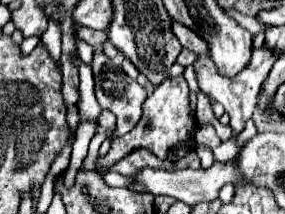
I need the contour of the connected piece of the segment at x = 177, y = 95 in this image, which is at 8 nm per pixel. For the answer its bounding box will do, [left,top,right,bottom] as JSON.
[95,76,197,170]

